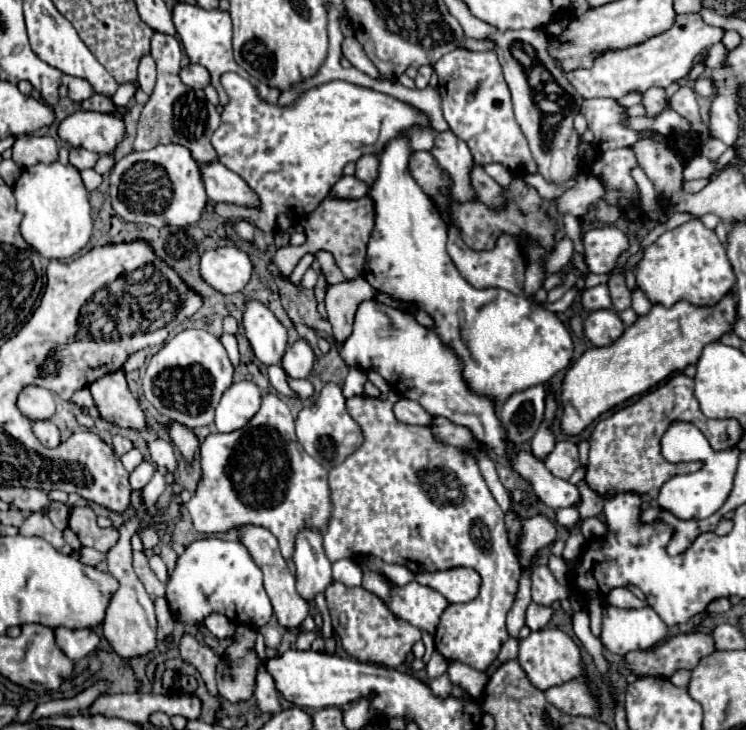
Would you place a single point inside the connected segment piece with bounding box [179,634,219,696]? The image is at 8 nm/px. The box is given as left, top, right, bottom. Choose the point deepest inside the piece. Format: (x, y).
(204, 659)

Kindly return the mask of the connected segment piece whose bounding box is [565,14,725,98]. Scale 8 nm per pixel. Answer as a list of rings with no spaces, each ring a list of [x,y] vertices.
[[[679,14],[675,24],[663,32],[657,34],[641,44],[635,44],[633,48],[621,48],[621,50],[613,50],[613,52],[603,52],[601,56],[597,56],[597,60],[593,60],[591,68],[577,68],[573,72],[565,72],[565,78],[569,80],[569,84],[573,84],[573,88],[583,96],[583,98],[623,98],[629,92],[647,92],[651,86],[663,86],[667,88],[669,84],[685,78],[691,70],[691,66],[695,64],[695,58],[707,50],[709,46],[717,44],[723,38],[725,30],[723,28],[715,28],[703,22],[703,18],[699,14]]]

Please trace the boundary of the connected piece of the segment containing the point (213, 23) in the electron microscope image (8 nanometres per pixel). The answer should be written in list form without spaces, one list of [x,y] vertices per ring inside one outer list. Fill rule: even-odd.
[[[177,2],[171,10],[171,16],[173,16],[173,26],[177,30],[177,36],[183,44],[183,50],[185,54],[189,56],[189,60],[193,64],[201,64],[205,66],[209,72],[211,72],[211,84],[217,88],[219,92],[219,100],[221,100],[221,106],[225,106],[229,100],[225,98],[225,90],[219,82],[221,74],[225,72],[237,72],[239,76],[247,78],[255,88],[257,88],[257,96],[261,96],[261,100],[265,100],[267,104],[277,104],[277,98],[279,98],[279,90],[277,88],[269,88],[267,84],[255,80],[253,76],[249,76],[243,68],[237,66],[237,62],[233,60],[233,48],[231,48],[231,16],[223,10],[205,10],[201,6],[193,6],[193,4],[187,4],[187,2]]]

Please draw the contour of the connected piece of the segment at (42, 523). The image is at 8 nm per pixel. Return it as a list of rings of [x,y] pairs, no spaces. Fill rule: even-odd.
[[[35,512],[29,518],[25,518],[25,522],[19,528],[19,534],[27,534],[27,536],[39,536],[43,540],[47,540],[57,552],[61,554],[71,554],[71,546],[63,540],[63,534],[51,524],[51,520],[47,518],[45,512]]]

